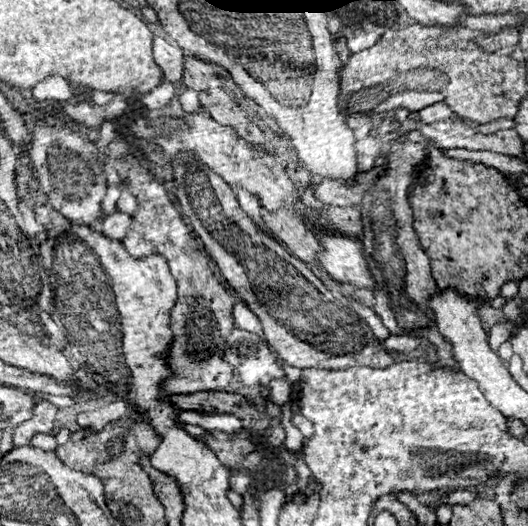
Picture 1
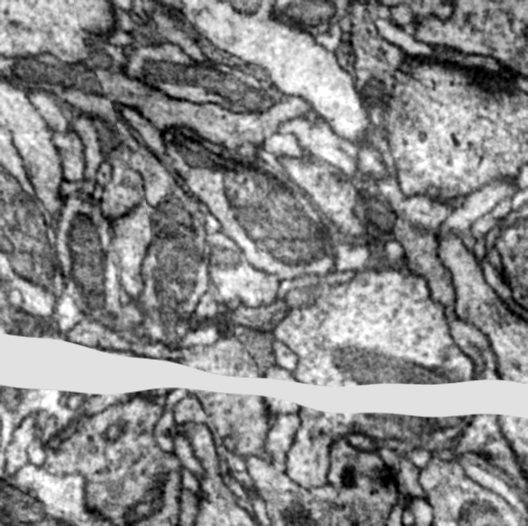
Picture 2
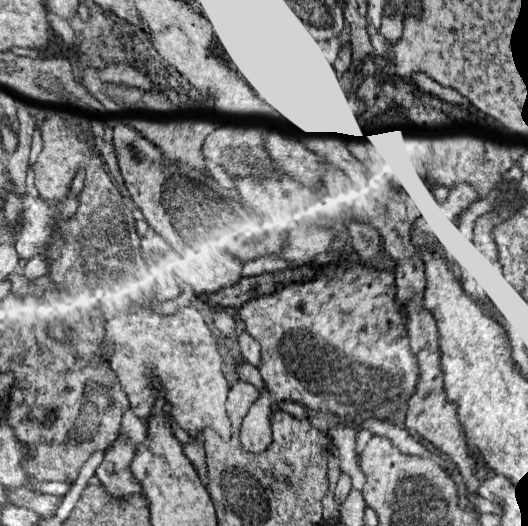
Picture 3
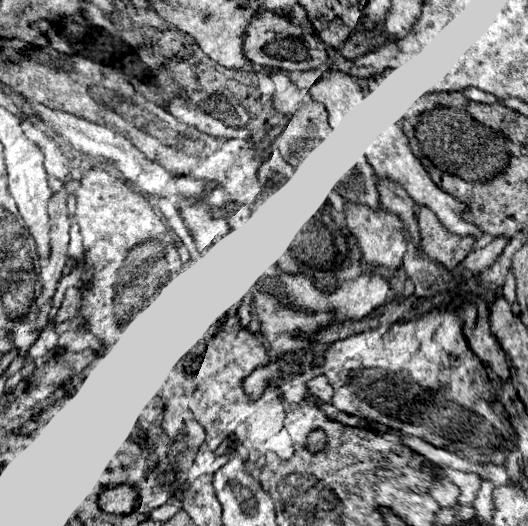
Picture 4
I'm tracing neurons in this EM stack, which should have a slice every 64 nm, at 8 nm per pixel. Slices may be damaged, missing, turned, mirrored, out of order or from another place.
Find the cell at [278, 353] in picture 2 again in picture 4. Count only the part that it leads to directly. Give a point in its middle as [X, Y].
[323, 390]

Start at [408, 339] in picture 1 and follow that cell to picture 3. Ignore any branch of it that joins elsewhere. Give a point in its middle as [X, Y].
[306, 243]

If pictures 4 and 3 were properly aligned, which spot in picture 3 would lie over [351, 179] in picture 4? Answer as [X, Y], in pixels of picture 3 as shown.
[258, 164]

